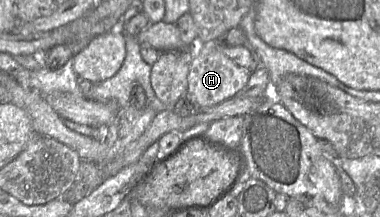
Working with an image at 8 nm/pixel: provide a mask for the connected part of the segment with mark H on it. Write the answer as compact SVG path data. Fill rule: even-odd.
M198 38L189 46L192 55L190 70L188 74L188 88L186 97L198 106L214 106L232 98L240 93L248 84L252 71L237 65L233 60L228 58L219 50L217 43L205 43Z

